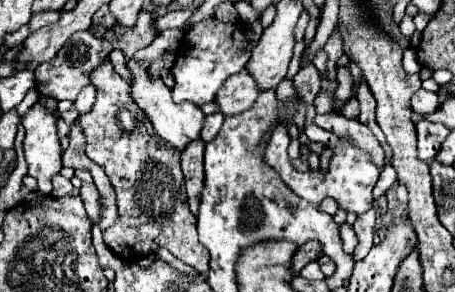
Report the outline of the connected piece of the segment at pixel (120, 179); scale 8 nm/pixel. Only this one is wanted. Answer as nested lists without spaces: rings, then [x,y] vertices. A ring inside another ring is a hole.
[[[110,62],[94,70],[92,84],[98,88],[96,104],[80,118],[86,134],[86,154],[104,166],[116,188],[120,210],[120,220],[104,230],[104,244],[118,258],[128,262],[138,262],[138,258],[144,258],[158,248],[166,248],[206,276],[210,254],[206,254],[206,248],[198,242],[196,218],[186,206],[180,152],[158,138],[146,112],[142,112],[130,96],[130,84],[114,72]]]

